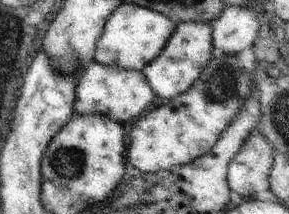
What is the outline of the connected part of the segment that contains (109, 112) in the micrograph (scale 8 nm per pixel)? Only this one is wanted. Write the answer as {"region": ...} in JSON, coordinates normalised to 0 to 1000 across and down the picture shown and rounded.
{"region":[[[318,294],[298,332],[277,341],[260,425],[256,523],[270,537],[370,537],[388,565],[408,565],[446,593],[457,556],[491,537],[498,509],[533,463],[533,430],[484,332],[408,322],[401,304]]]}

